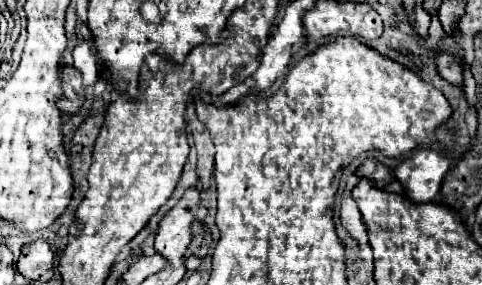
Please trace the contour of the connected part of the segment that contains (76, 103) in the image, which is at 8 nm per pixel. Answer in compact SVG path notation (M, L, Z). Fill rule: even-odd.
M63 61L61 65L64 66L63 71L60 73L64 93L59 95L59 99L64 100L66 98L66 102L60 102L58 106L64 112L76 112L84 102L82 75L73 66L65 66Z

